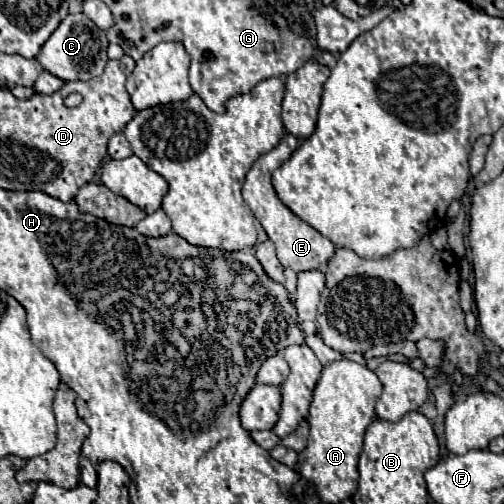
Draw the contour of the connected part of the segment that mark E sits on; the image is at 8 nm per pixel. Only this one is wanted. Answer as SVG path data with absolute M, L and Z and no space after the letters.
M284 133L284 137L280 139L280 143L270 151L264 153L256 159L256 163L252 165L252 169L248 171L244 185L242 185L242 197L246 201L246 205L252 209L252 213L256 215L256 219L262 223L264 231L268 233L270 241L276 245L276 253L278 259L284 267L298 271L308 271L308 269L320 269L328 263L328 259L334 255L334 245L330 239L326 239L324 235L320 235L314 227L310 227L306 221L302 221L298 215L294 215L276 195L274 187L272 187L272 171L276 167L280 167L284 161L290 159L292 151L298 147L298 139L290 133Z

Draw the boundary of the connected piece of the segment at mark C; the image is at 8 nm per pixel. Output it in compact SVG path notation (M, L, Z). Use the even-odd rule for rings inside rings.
M70 13L62 21L62 25L58 25L58 29L50 35L50 39L42 45L42 51L36 59L46 71L64 81L76 81L76 79L88 81L104 71L104 65L108 61L106 47L108 47L106 31L98 29L84 13Z

